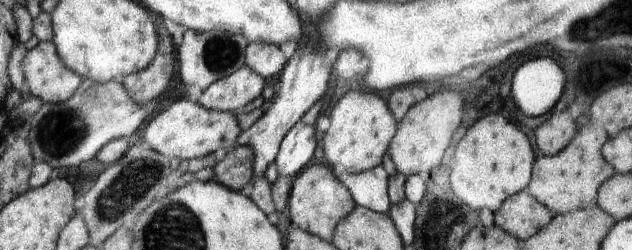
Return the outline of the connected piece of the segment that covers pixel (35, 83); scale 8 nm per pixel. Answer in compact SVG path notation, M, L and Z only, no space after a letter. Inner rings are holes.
M40 41L22 62L24 89L43 103L63 103L83 80L66 66L52 41Z

